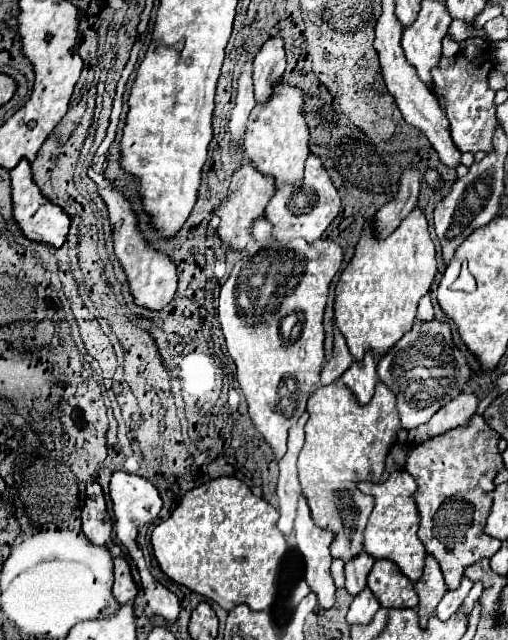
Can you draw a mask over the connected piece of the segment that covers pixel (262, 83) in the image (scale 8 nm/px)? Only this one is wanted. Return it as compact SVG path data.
M269 38L255 56L253 62L253 84L255 84L255 100L265 102L267 96L273 94L273 84L285 72L285 50L283 38Z

